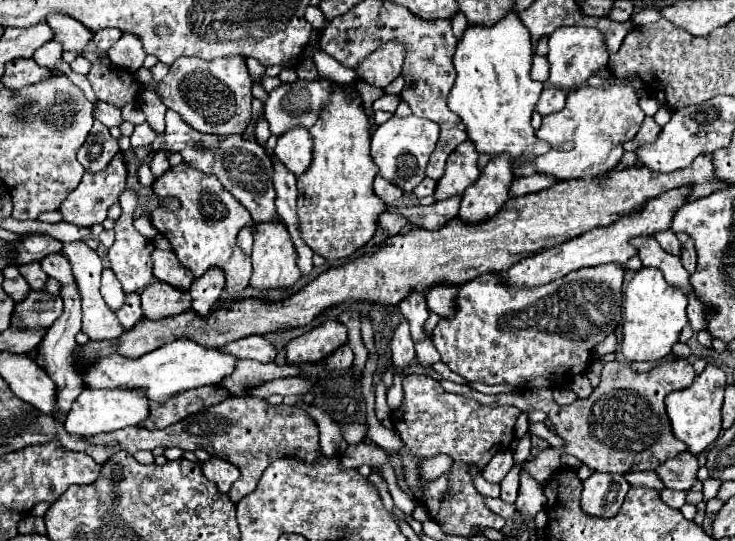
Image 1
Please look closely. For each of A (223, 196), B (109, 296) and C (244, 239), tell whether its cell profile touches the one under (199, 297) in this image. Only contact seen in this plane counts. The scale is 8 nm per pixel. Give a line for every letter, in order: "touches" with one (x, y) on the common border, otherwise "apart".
A: touches (222, 269)
B: apart
C: apart

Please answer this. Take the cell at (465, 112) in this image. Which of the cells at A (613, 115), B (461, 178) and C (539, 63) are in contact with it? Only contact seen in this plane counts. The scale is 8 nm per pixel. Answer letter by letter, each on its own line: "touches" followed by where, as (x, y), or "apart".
A: touches (542, 141)
B: touches (474, 145)
C: touches (530, 70)

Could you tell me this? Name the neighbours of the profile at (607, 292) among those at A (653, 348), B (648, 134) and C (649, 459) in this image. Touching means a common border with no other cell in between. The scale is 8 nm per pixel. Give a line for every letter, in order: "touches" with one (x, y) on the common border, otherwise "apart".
A: touches (622, 306)
B: apart
C: touches (532, 388)

